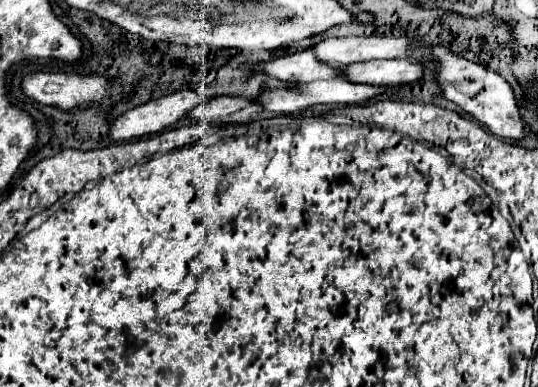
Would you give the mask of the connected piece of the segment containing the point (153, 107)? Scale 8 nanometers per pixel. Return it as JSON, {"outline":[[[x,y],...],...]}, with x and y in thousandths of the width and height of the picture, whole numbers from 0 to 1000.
{"outline":[[[340,233],[296,258],[281,258],[221,300],[206,326],[206,362],[236,367],[247,357],[303,341],[377,264],[381,253],[362,233]]]}

